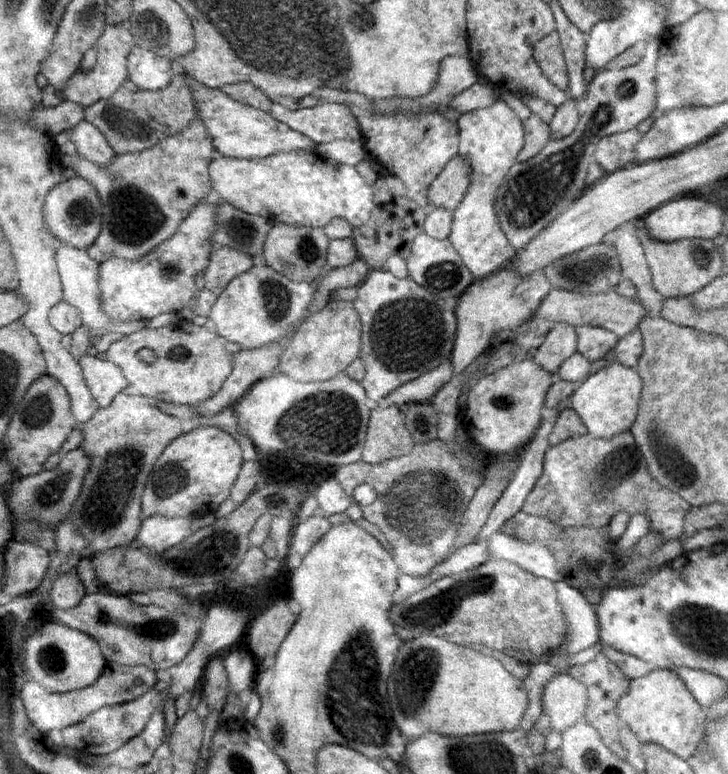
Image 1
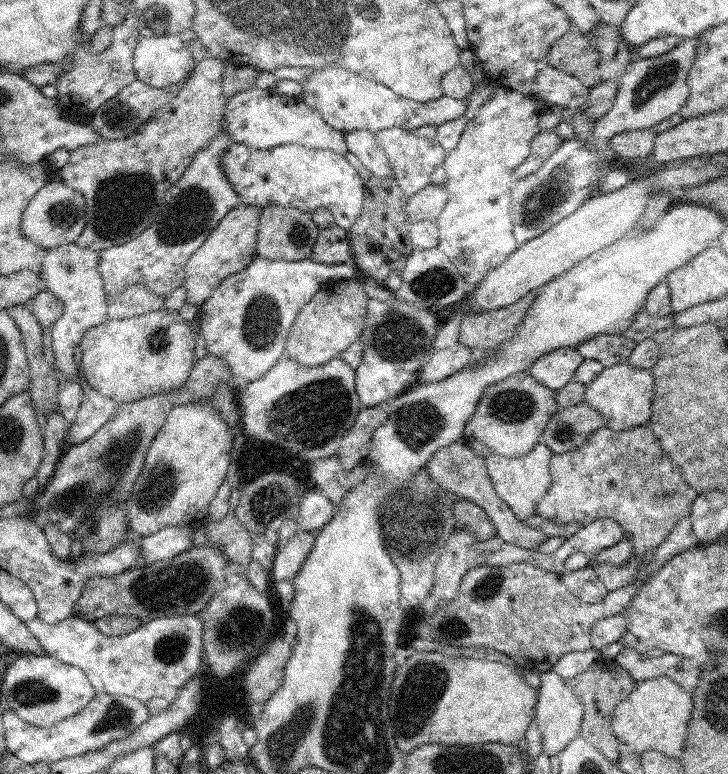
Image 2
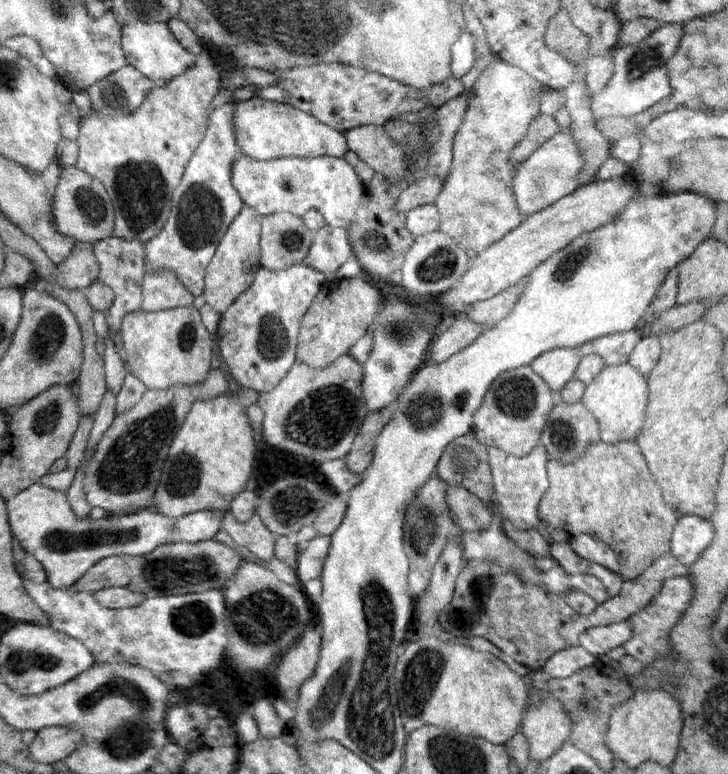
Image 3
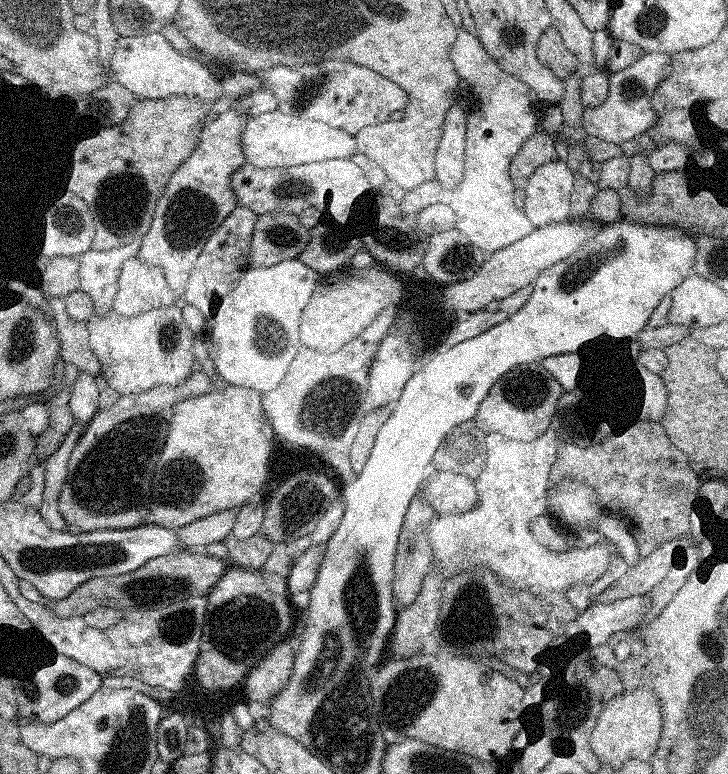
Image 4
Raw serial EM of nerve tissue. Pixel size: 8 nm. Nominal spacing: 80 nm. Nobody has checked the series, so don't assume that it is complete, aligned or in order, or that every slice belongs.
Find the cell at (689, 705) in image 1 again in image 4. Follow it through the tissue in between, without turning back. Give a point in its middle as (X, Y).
(629, 727)

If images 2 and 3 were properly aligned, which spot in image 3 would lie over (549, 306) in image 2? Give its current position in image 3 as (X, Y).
(554, 290)

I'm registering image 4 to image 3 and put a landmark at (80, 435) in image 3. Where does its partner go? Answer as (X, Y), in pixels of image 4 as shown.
(42, 455)

